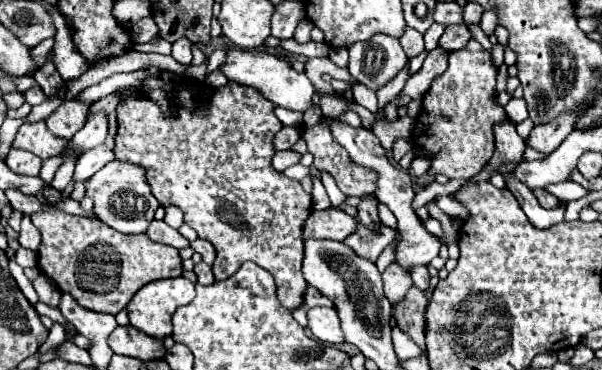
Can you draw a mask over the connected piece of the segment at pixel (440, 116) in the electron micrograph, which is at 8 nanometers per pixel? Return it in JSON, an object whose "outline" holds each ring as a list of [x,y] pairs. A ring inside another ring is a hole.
{"outline":[[[471,39],[463,49],[459,51],[451,51],[449,53],[449,67],[447,71],[437,77],[429,91],[423,97],[423,107],[425,111],[415,119],[415,131],[413,131],[413,143],[419,151],[425,153],[425,157],[433,157],[431,175],[443,173],[447,177],[473,177],[477,175],[485,163],[491,159],[493,151],[495,151],[495,137],[493,137],[493,125],[507,119],[503,107],[499,107],[495,103],[495,77],[497,77],[497,69],[491,63],[491,53],[487,49],[481,47],[479,41]]]}

